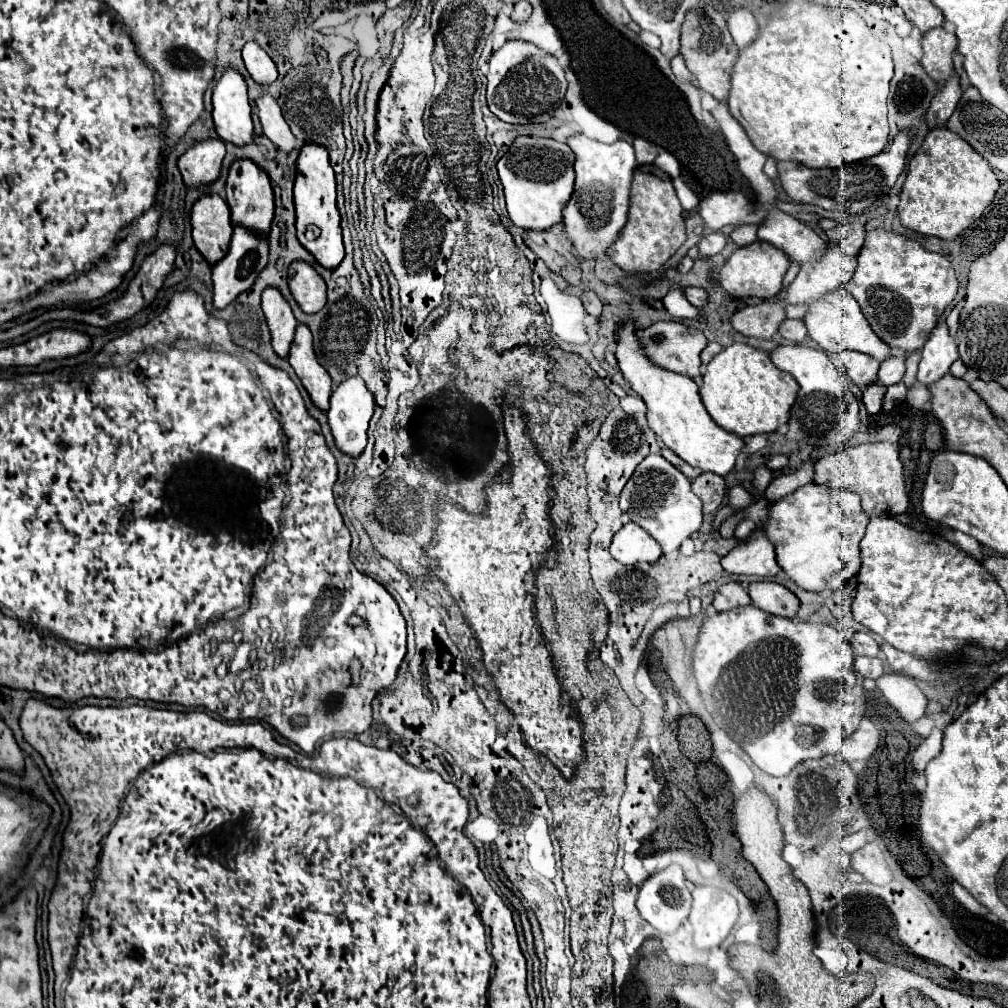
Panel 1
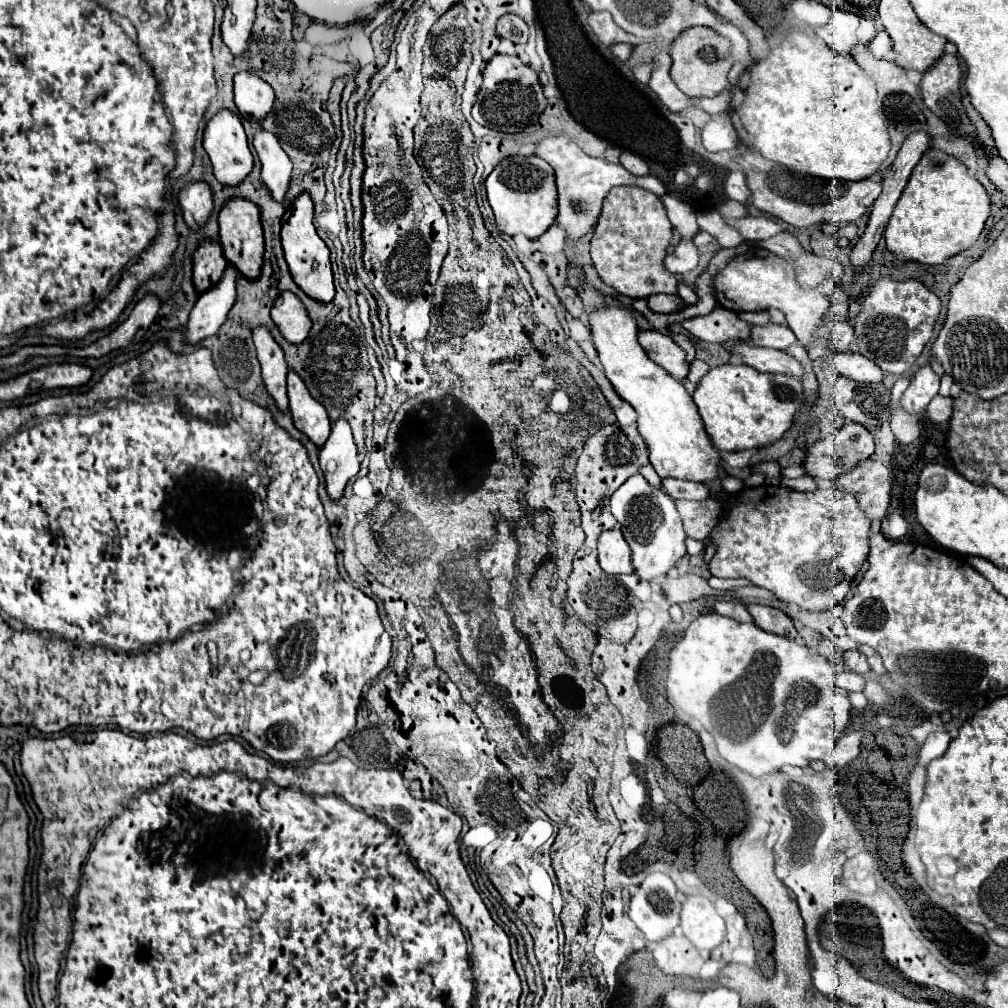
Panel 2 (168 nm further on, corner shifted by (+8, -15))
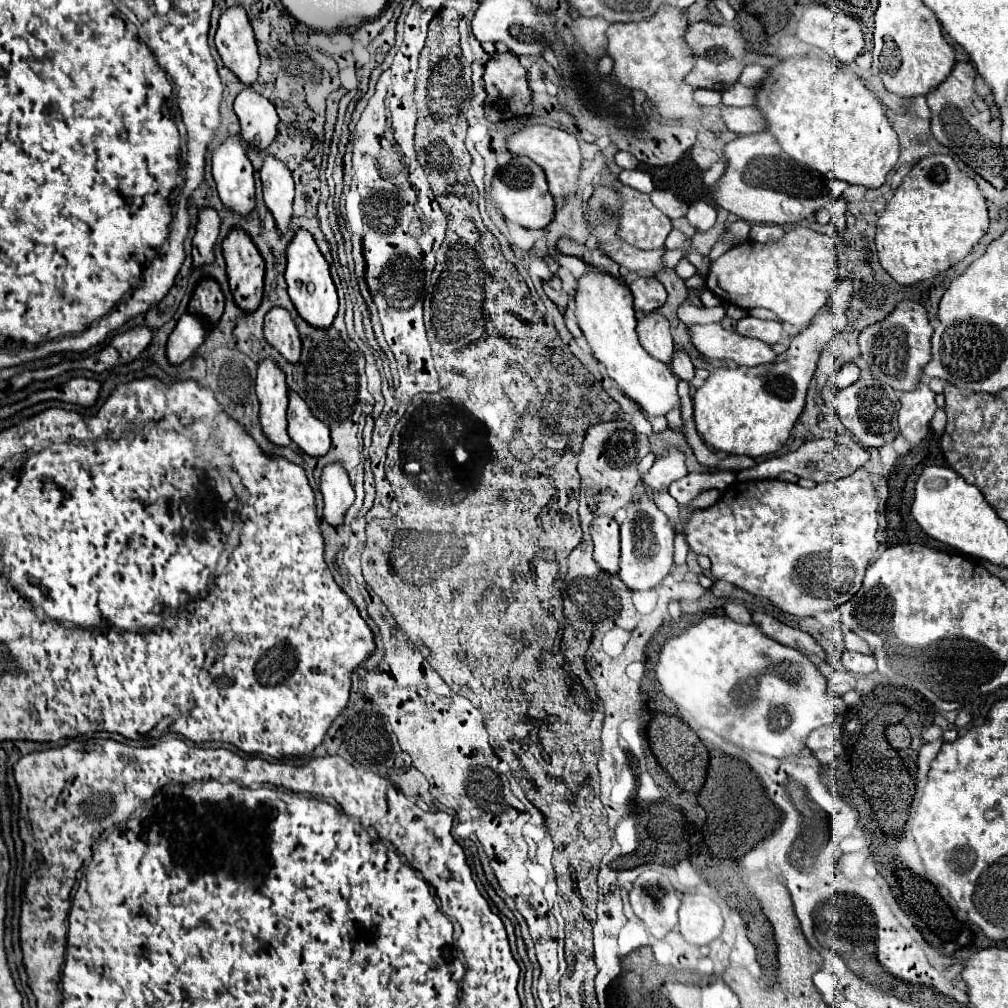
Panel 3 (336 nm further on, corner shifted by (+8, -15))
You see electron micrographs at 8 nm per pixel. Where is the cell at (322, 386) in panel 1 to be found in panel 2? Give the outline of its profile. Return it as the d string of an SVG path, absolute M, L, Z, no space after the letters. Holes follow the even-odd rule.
M290 369L288 373L288 399L294 427L302 431L316 447L322 447L330 435L330 419L326 409L312 399L302 379Z

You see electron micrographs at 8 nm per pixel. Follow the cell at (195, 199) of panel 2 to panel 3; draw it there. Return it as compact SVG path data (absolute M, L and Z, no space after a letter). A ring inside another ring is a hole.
M200 207L198 211L198 223L196 223L196 235L192 239L192 259L194 267L212 263L214 261L214 243L220 229L220 217L212 207Z

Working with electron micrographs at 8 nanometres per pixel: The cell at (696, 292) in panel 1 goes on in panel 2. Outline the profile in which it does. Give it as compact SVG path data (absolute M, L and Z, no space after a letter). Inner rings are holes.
M658 293L658 295L646 297L646 303L648 303L648 309L654 313L674 313L676 307L682 303L682 299L678 299L678 295Z

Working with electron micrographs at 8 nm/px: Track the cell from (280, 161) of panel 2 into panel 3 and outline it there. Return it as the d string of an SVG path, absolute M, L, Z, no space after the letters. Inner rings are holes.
M266 155L260 169L260 179L264 187L264 203L276 219L276 227L286 233L294 199L292 173L280 159L276 159L274 155Z

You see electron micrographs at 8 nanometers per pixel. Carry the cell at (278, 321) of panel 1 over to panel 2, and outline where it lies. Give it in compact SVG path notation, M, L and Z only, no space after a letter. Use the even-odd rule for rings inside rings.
M266 327L254 329L254 345L262 367L262 381L266 383L266 389L270 391L270 397L274 399L276 407L282 413L286 413L288 411L288 395L286 395L288 365L284 361L284 353Z

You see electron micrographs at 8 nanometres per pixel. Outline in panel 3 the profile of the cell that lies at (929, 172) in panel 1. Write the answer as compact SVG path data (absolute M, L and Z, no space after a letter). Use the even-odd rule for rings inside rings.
M950 155L920 159L888 201L876 229L880 265L902 285L930 279L964 259L988 231L988 209L976 181Z

